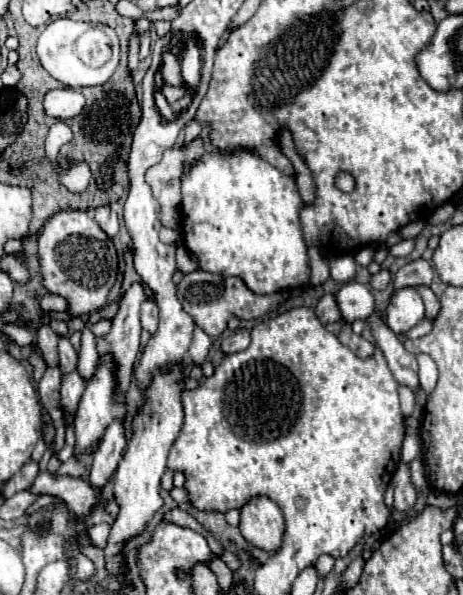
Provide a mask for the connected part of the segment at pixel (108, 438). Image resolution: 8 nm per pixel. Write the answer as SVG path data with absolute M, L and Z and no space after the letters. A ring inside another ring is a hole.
M112 423L106 429L106 435L104 435L98 451L94 453L94 463L92 463L92 471L90 471L90 485L104 487L108 483L108 479L112 477L112 473L118 467L118 461L120 461L124 449L126 449L124 427L120 423Z

